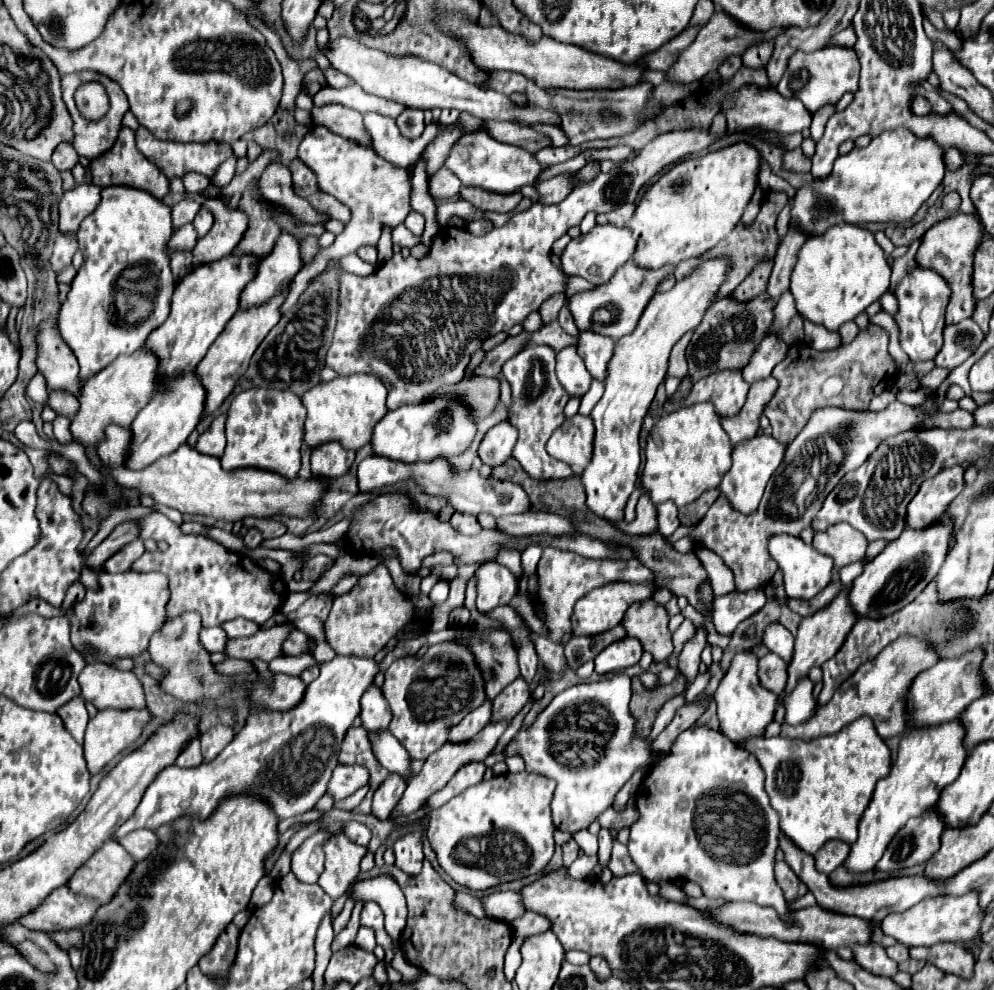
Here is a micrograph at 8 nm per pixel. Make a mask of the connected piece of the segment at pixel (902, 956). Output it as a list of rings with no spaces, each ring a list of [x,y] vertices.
[[[896,944],[896,946],[886,948],[886,954],[888,954],[892,960],[896,960],[896,962],[904,962],[904,960],[908,960],[908,948],[902,946],[902,944]]]

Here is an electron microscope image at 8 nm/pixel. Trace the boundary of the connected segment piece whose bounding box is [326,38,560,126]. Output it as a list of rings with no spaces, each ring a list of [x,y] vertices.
[[[352,38],[330,40],[326,58],[332,62],[336,70],[352,76],[356,84],[362,86],[368,94],[400,102],[408,108],[420,108],[420,110],[456,108],[456,110],[466,110],[482,120],[510,120],[510,122],[520,122],[520,124],[542,122],[542,124],[558,126],[560,122],[560,118],[554,112],[548,112],[542,108],[528,108],[528,106],[518,108],[506,96],[494,90],[486,90],[476,84],[470,84],[434,62],[418,60],[416,56],[390,56],[382,50],[372,50]]]

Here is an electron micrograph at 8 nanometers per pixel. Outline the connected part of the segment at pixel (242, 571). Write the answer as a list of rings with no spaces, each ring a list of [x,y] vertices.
[[[164,514],[142,516],[140,526],[142,526],[142,538],[166,540],[170,546],[166,552],[160,552],[160,550],[144,552],[130,568],[134,572],[162,572],[168,576],[170,600],[166,604],[166,620],[172,620],[184,612],[198,612],[202,616],[202,626],[222,626],[224,622],[240,618],[240,616],[246,620],[254,620],[260,626],[264,626],[276,612],[280,612],[280,608],[286,600],[286,586],[284,586],[282,578],[274,572],[268,572],[266,568],[256,564],[252,558],[248,558],[240,552],[232,552],[226,546],[210,540],[208,536],[182,534],[180,528],[174,522],[170,522]]]

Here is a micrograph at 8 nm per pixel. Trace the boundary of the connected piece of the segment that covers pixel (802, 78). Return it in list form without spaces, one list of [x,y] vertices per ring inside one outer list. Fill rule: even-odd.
[[[826,46],[816,52],[794,52],[788,60],[788,68],[778,82],[778,90],[786,98],[798,98],[802,104],[816,112],[824,104],[836,104],[844,92],[856,92],[858,88],[858,76],[860,76],[860,60],[854,52],[854,48],[844,46]]]

